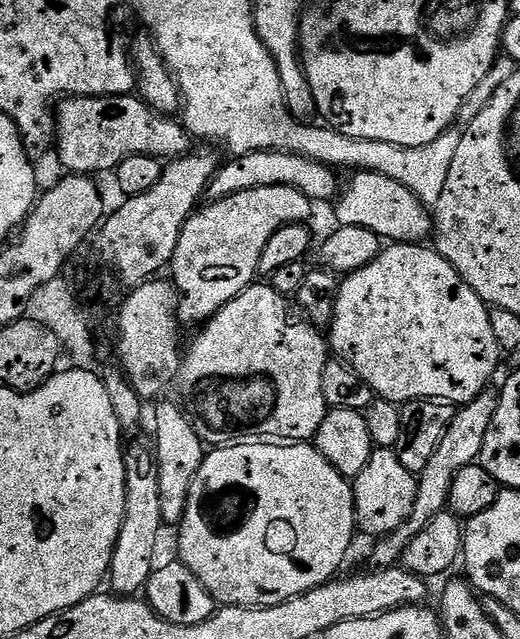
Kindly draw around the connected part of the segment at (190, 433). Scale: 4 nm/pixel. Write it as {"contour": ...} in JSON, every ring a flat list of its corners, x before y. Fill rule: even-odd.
{"contour":[[164,404,156,412,156,465,158,466,158,486,162,493,162,518,165,525,178,526,186,514,186,502,190,494,190,482,198,474,206,455,206,445,196,433,196,425,183,407,175,408]]}

